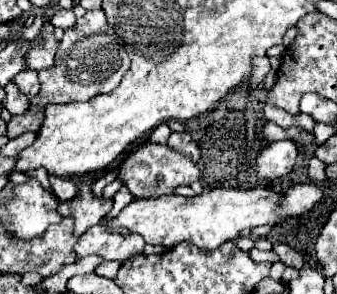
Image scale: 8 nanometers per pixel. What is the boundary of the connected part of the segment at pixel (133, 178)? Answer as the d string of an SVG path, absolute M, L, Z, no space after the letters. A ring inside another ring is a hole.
M145 143L135 147L123 159L119 179L135 197L159 197L159 195L171 195L173 189L179 185L189 185L193 181L199 181L199 167L187 155L181 155L169 149L167 145Z

